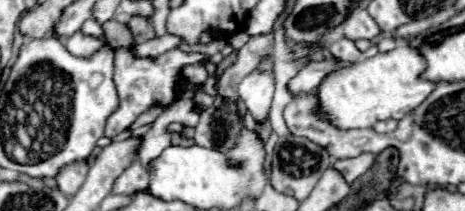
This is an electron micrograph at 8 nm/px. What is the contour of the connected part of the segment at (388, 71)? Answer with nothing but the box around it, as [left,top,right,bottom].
[318,44,436,128]

